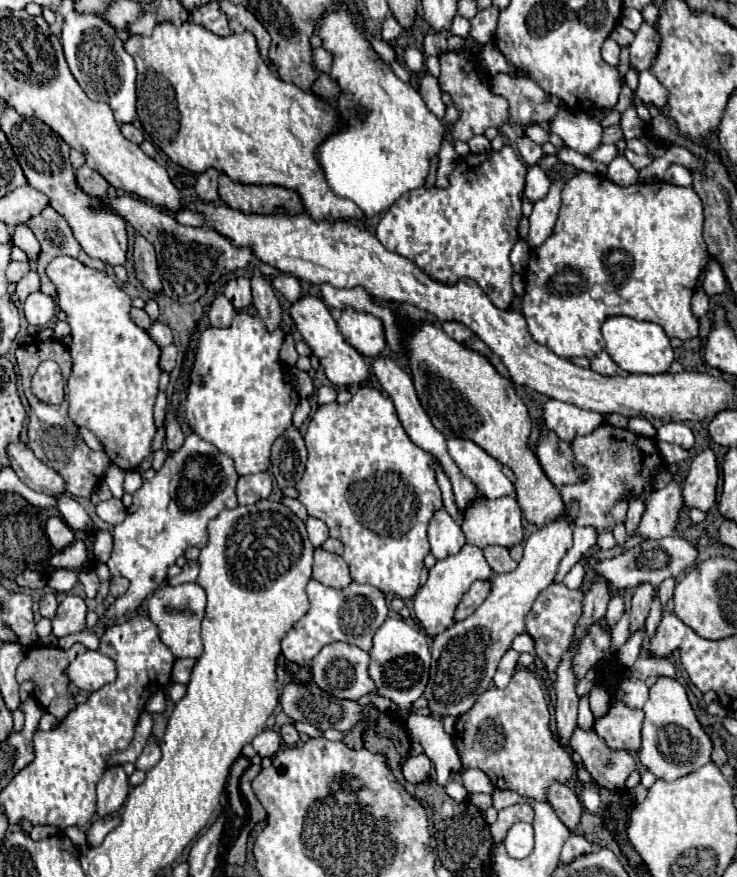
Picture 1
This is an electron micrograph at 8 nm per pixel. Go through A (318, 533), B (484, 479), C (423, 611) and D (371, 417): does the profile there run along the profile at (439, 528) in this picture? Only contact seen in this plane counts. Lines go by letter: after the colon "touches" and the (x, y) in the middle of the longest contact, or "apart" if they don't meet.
A: apart
B: apart
C: touches (452, 554)
D: touches (427, 529)

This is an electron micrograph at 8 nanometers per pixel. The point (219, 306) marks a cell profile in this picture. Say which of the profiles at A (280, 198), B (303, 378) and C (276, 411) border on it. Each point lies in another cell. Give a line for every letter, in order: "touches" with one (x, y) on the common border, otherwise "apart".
A: apart
B: apart
C: touches (223, 327)

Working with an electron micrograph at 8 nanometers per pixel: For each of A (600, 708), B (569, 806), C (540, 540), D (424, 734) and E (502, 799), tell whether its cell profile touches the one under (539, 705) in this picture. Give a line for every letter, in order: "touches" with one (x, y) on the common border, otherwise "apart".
A: apart
B: touches (550, 785)
C: touches (474, 702)
D: touches (457, 752)
E: touches (515, 792)

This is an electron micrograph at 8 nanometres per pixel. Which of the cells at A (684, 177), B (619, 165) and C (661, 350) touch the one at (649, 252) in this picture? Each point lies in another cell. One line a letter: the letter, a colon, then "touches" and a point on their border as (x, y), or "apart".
A: touches (676, 184)
B: touches (619, 184)
C: touches (631, 318)

